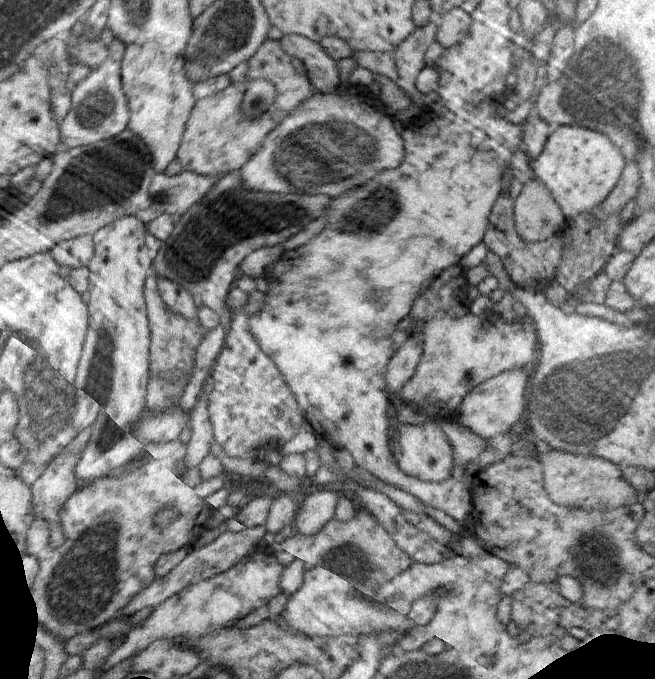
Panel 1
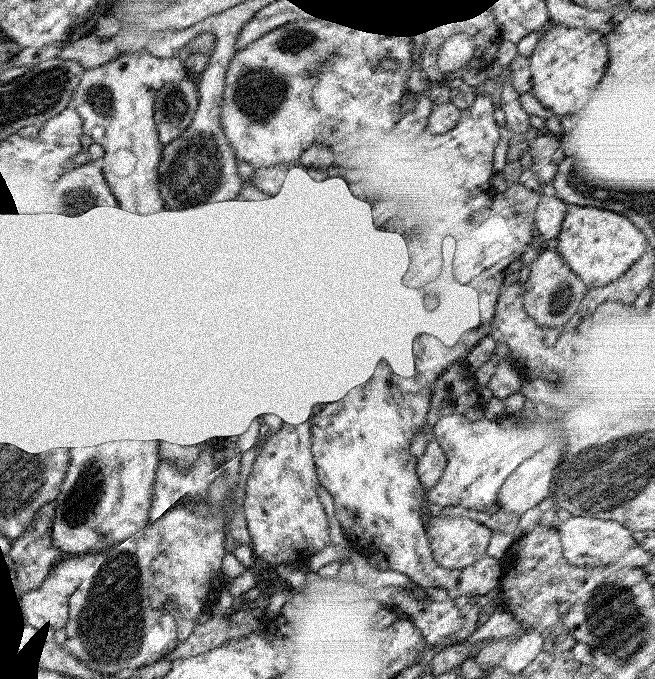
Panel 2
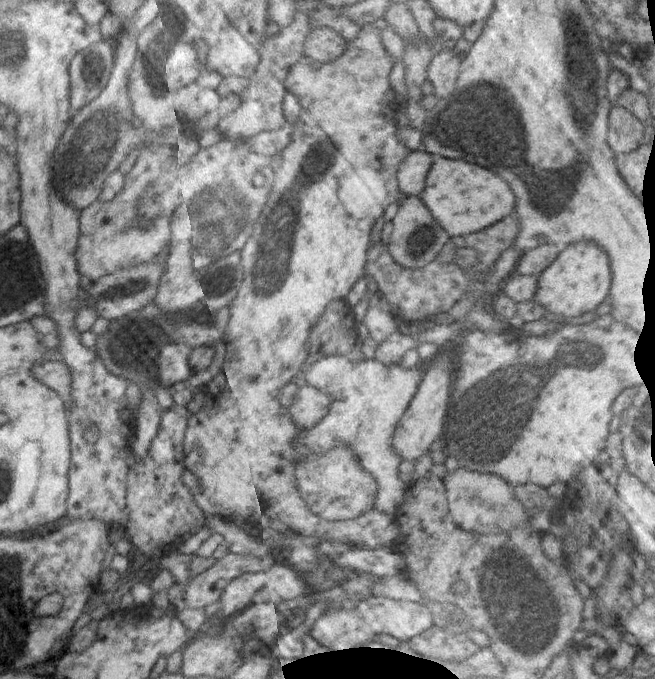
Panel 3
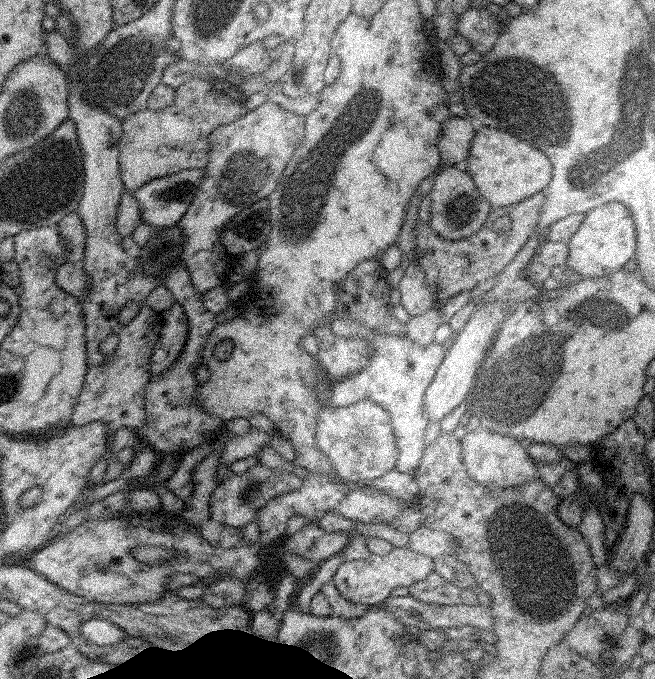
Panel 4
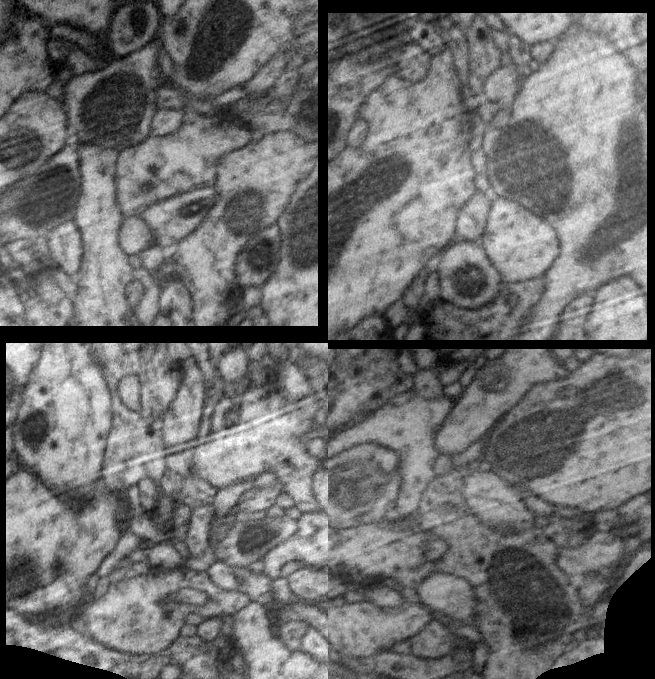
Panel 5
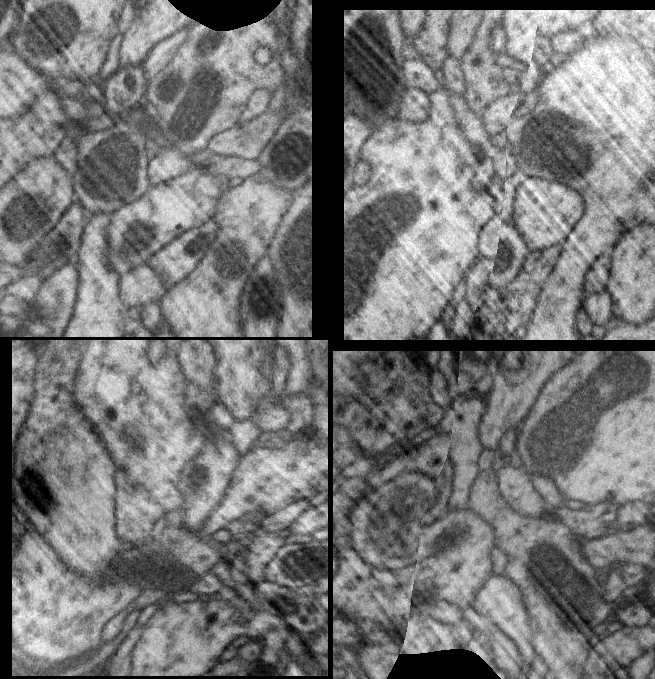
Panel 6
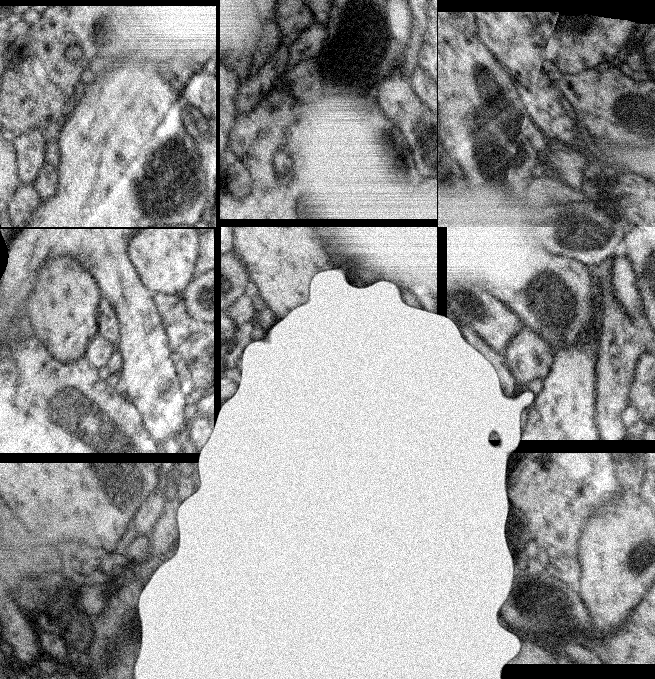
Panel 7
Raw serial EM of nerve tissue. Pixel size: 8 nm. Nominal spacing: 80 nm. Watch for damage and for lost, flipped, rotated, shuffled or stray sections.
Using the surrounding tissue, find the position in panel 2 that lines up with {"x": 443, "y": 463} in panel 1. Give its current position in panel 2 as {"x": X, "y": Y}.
{"x": 477, "y": 549}

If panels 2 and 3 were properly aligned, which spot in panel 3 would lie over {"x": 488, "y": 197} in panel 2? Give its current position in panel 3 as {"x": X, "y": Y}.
{"x": 384, "y": 128}

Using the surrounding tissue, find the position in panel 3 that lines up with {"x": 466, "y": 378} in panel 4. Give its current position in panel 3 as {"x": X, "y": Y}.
{"x": 441, "y": 406}

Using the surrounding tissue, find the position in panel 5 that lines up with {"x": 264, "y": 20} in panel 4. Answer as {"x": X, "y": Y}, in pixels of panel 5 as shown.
{"x": 276, "y": 50}

